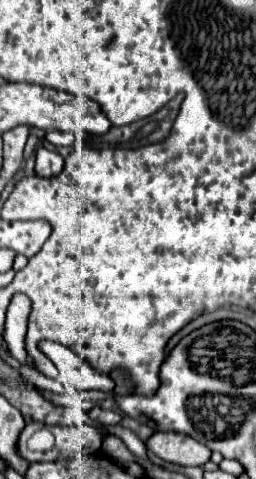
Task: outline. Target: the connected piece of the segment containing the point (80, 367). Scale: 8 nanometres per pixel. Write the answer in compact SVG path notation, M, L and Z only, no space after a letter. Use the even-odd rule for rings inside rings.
M45 341L39 345L41 351L55 363L55 367L59 369L59 373L77 389L87 390L101 390L113 389L115 383L109 375L97 373L93 371L93 367L77 357L77 353L73 353L69 347L63 347L59 343L51 343L51 341Z

